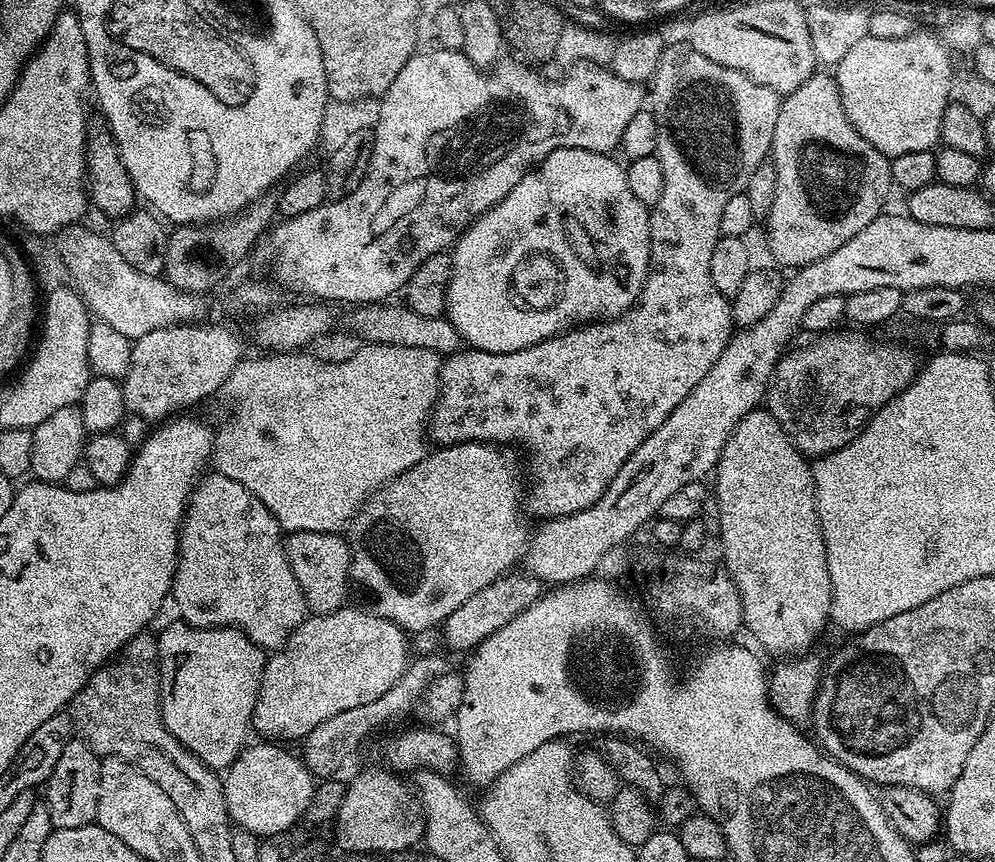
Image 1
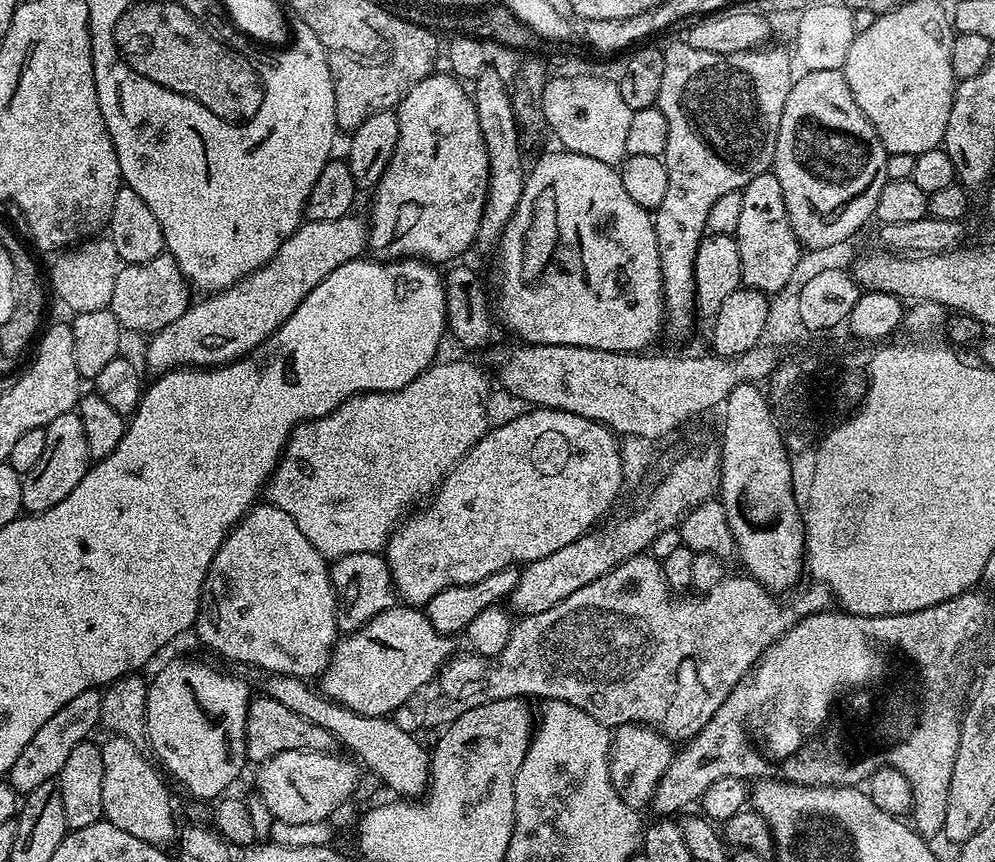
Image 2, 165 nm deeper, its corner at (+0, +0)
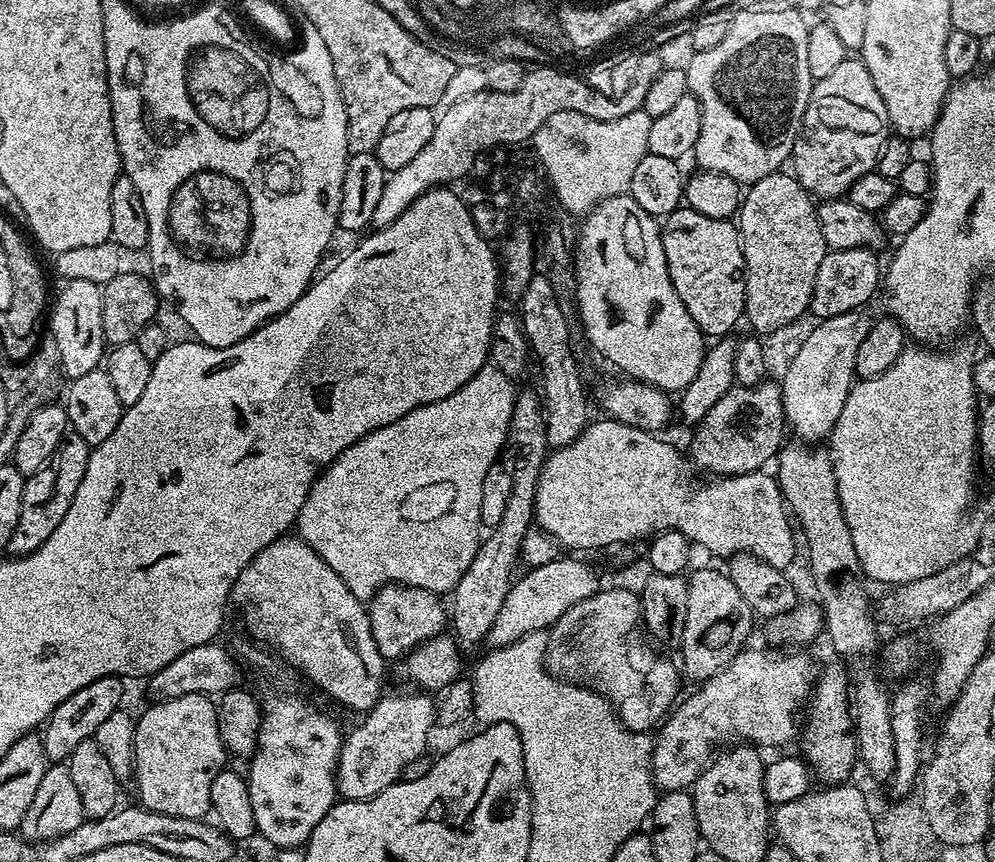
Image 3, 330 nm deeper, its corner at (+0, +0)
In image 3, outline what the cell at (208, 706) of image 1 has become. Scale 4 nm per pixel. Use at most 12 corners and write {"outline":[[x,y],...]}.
{"outline":[[211,699],[138,716],[139,807],[205,819],[222,745]]}

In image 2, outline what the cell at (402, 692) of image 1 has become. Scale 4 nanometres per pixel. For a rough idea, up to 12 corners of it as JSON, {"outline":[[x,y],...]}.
{"outline":[[631,556],[453,655],[392,719],[415,735],[495,700],[565,700],[687,741],[764,651],[829,611],[747,574],[679,600]]}

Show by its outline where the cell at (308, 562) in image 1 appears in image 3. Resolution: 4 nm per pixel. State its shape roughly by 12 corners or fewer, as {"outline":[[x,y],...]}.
{"outline":[[386,584],[367,601],[385,661],[446,628],[430,590]]}

